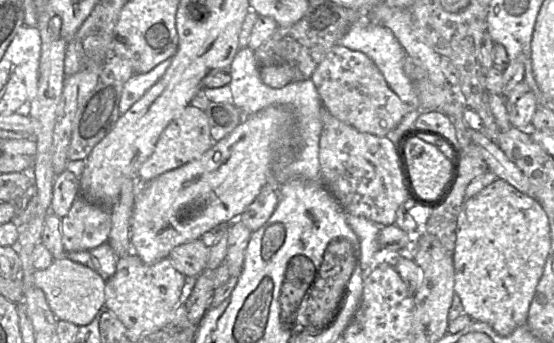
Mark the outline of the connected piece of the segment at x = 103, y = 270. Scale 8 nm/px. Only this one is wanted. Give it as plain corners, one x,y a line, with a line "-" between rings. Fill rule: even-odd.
108,243
85,251
64,252
64,255
96,271
105,281
116,272
118,257

